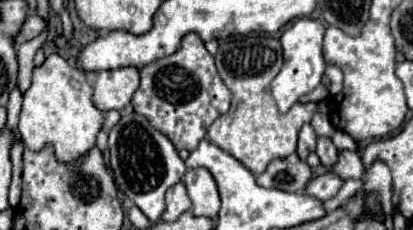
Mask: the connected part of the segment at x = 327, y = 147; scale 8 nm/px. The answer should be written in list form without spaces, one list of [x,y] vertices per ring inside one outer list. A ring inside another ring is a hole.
[[[328,137],[318,139],[316,155],[320,157],[320,163],[322,163],[326,169],[332,169],[332,165],[336,165],[336,161],[338,161],[338,149],[334,147],[334,143],[332,143]]]

